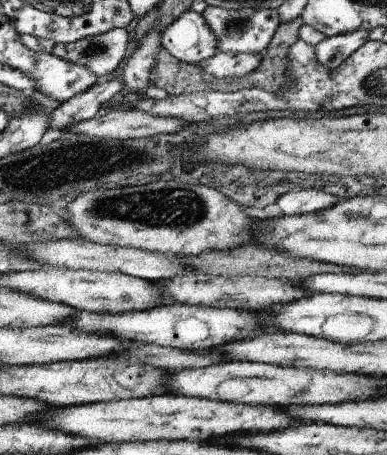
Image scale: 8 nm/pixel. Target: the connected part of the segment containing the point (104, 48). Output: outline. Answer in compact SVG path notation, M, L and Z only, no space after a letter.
M118 28L111 29L94 37L85 37L80 39L80 41L69 44L54 43L51 39L39 38L30 34L20 34L20 41L24 43L26 48L32 51L56 55L56 57L70 61L70 63L84 65L92 73L96 73L99 79L102 79L110 75L120 65L120 61L126 57L128 43L130 43L131 39L126 29Z

